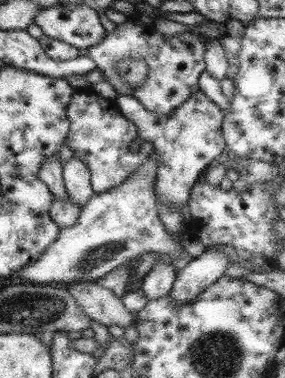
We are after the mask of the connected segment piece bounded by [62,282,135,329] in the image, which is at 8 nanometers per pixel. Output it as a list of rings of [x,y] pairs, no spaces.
[[[78,282],[63,285],[91,321],[103,326],[117,324],[123,329],[135,325],[135,317],[121,303],[121,298],[95,282]]]

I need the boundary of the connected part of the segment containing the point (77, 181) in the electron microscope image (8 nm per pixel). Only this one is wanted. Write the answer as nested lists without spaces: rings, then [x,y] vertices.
[[[77,158],[62,163],[62,179],[70,202],[81,208],[94,193],[90,185],[90,173]]]

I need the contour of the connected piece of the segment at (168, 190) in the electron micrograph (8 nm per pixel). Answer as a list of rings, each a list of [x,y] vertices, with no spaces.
[[[195,92],[165,116],[145,111],[145,108],[131,95],[117,95],[114,100],[117,111],[123,118],[132,122],[137,129],[138,138],[129,144],[131,152],[137,152],[140,142],[152,144],[157,158],[156,179],[154,182],[154,196],[158,202],[158,210],[186,208],[191,187],[203,177],[203,171],[212,160],[219,157],[223,151],[224,142],[220,128],[224,112],[202,93]]]

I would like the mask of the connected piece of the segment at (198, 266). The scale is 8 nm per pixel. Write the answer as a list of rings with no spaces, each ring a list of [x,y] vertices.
[[[208,247],[208,251],[191,258],[176,271],[175,280],[168,292],[171,301],[177,305],[193,302],[209,285],[213,284],[227,268],[227,257]]]

